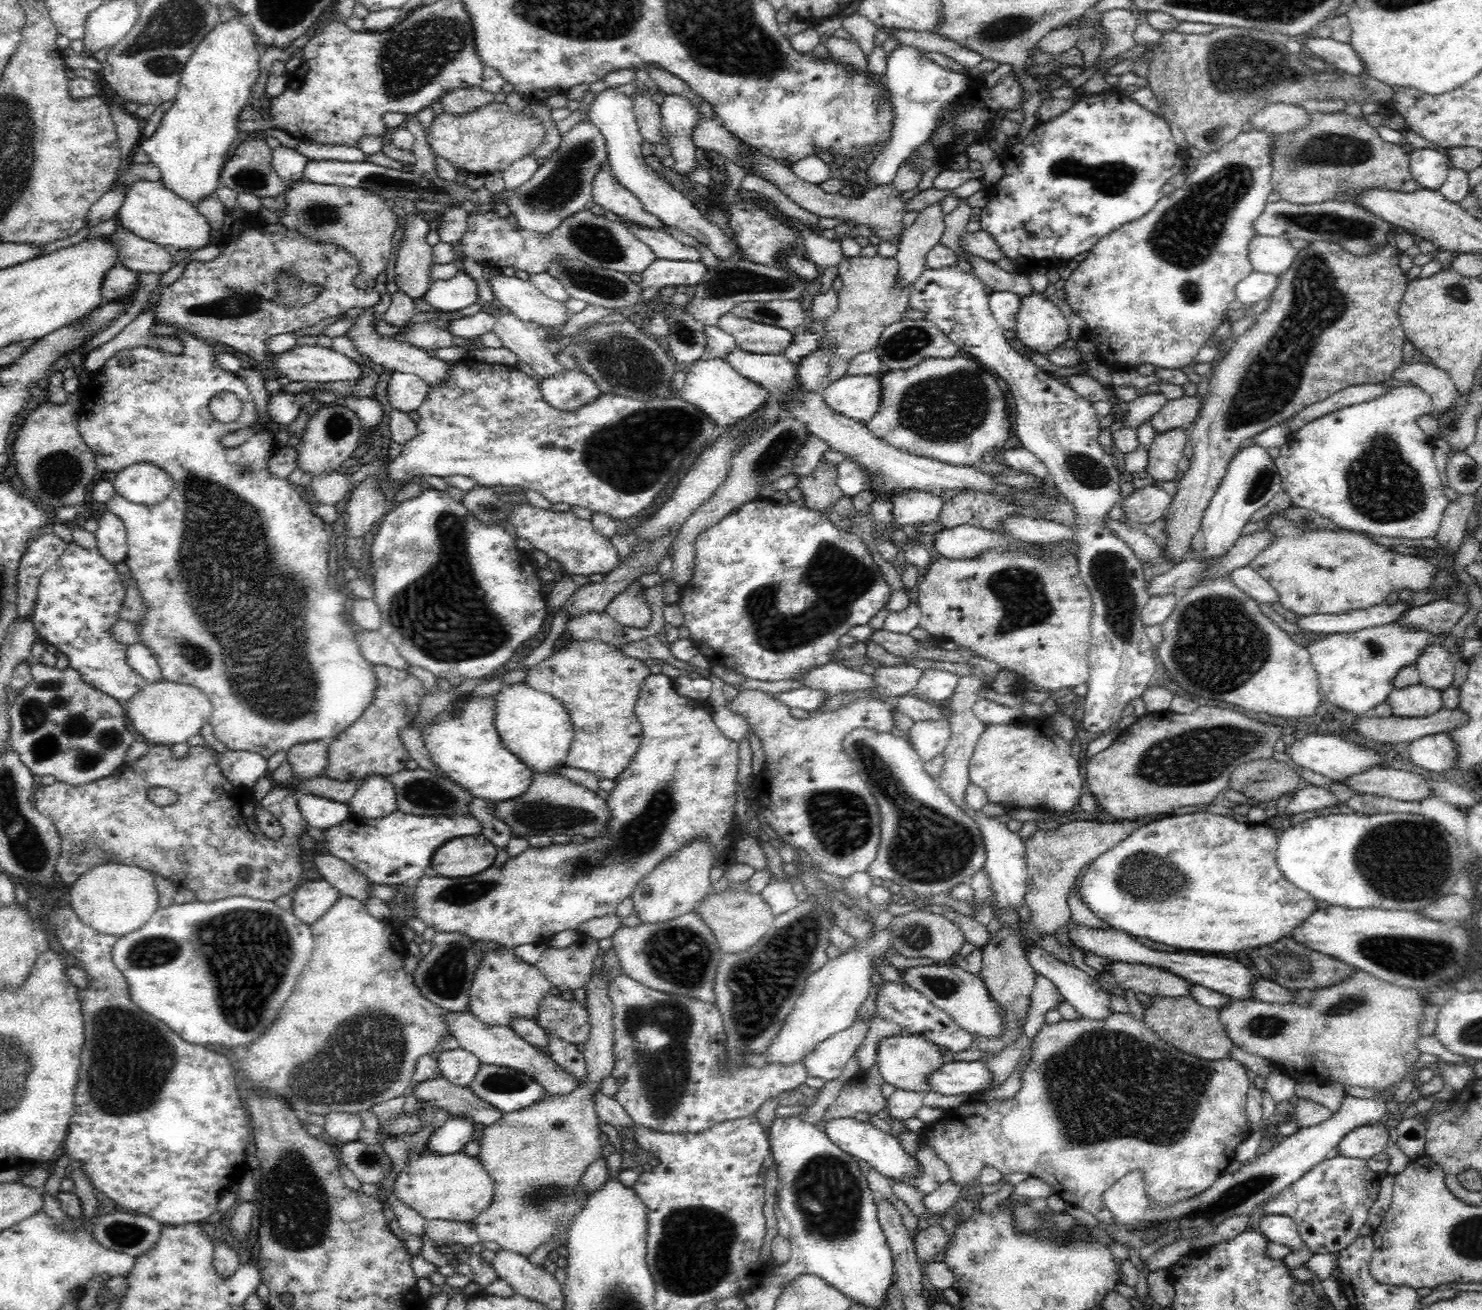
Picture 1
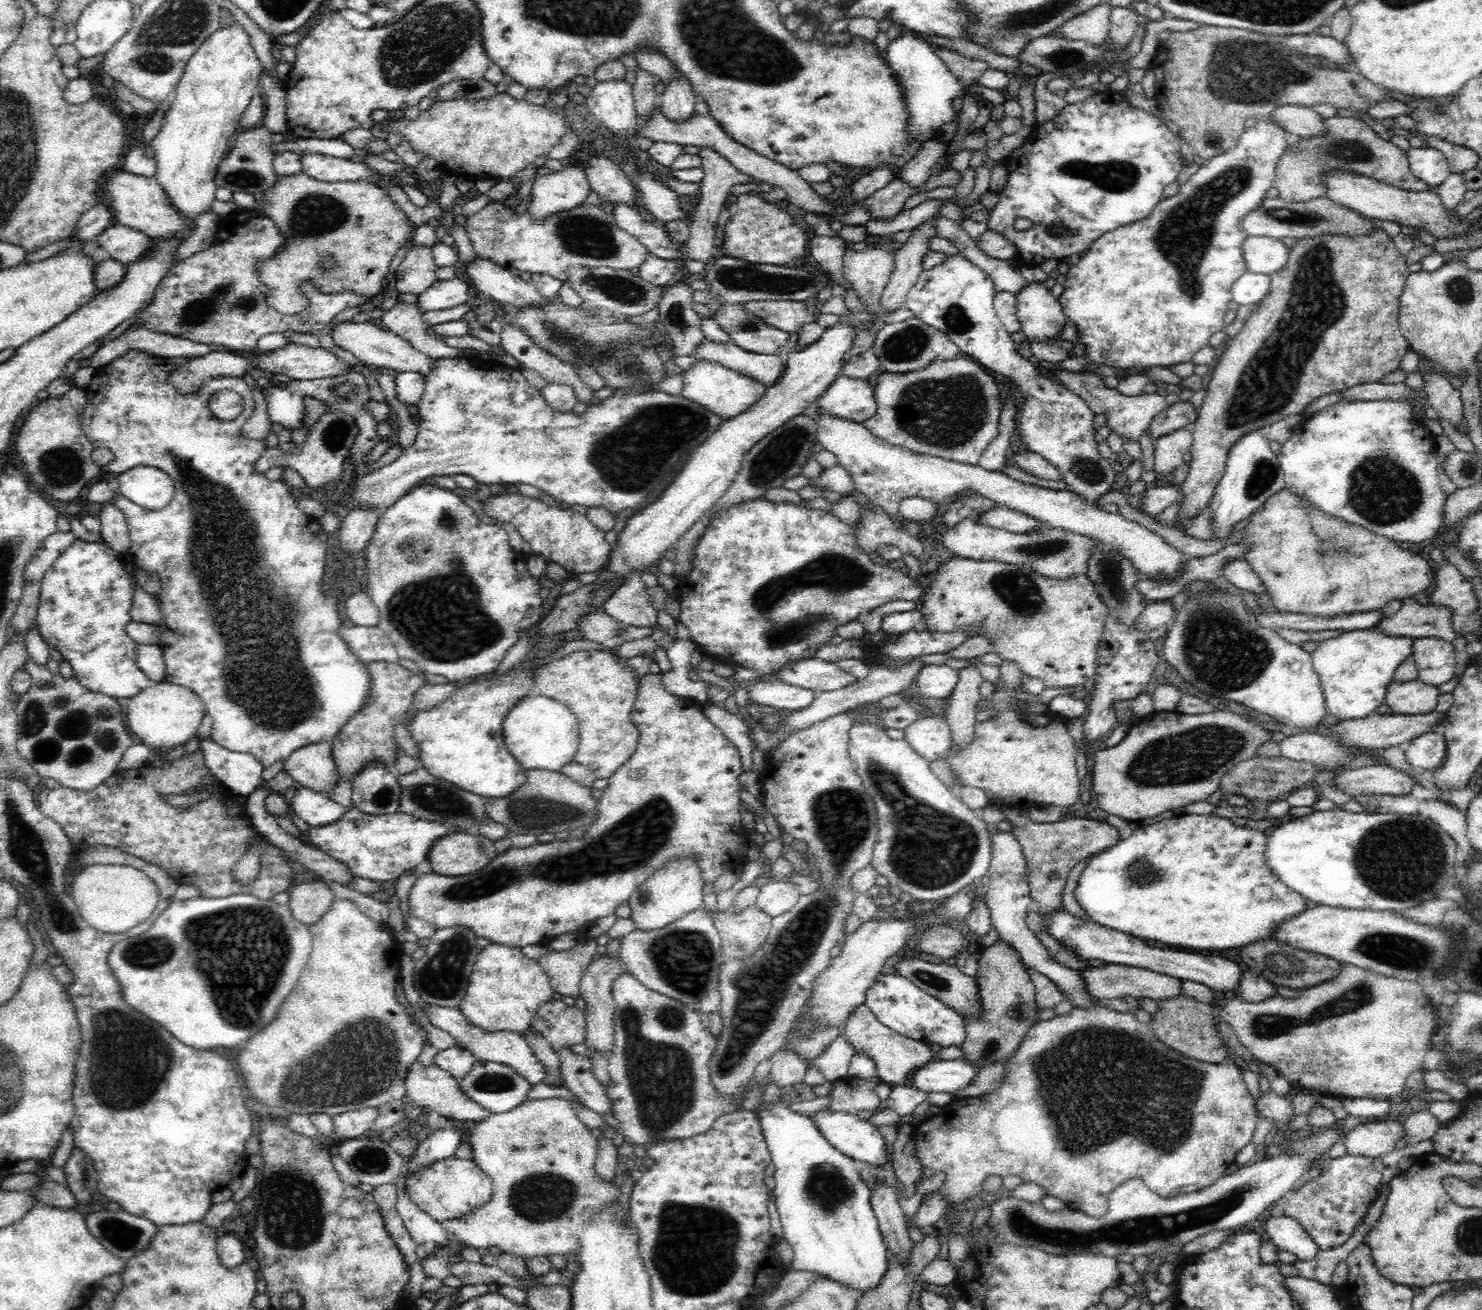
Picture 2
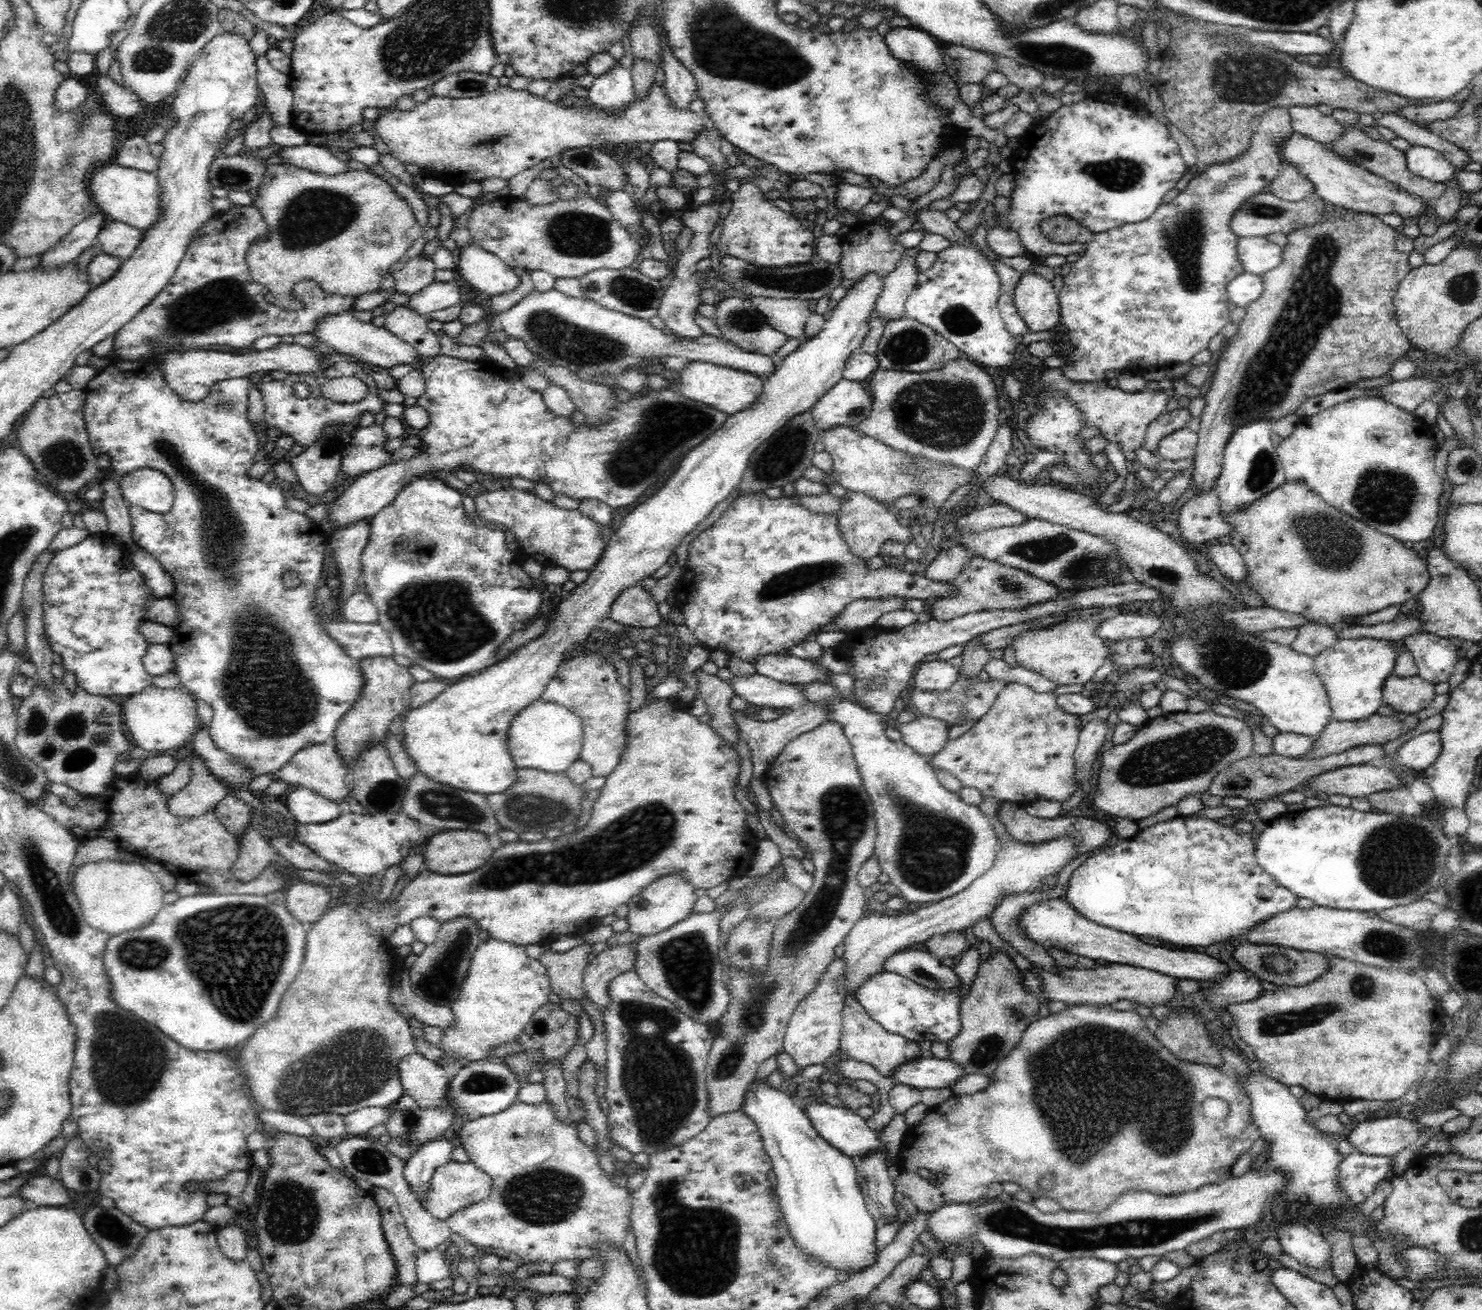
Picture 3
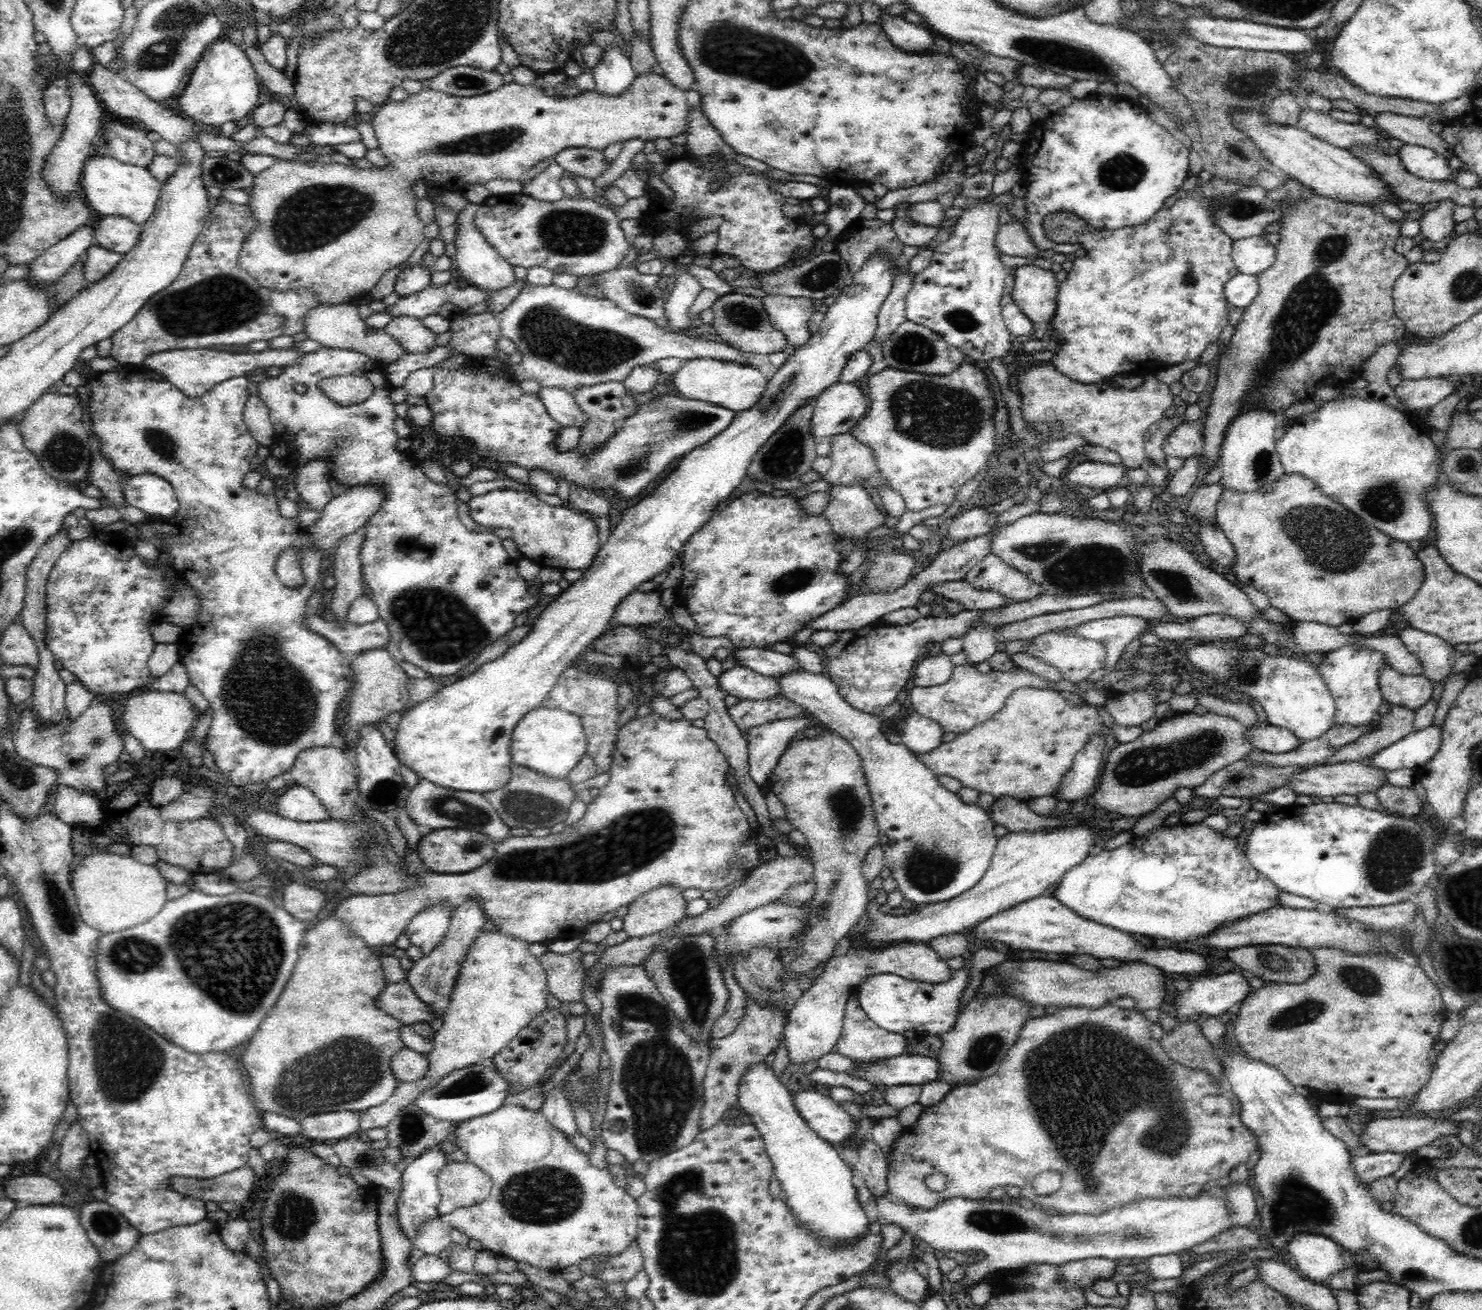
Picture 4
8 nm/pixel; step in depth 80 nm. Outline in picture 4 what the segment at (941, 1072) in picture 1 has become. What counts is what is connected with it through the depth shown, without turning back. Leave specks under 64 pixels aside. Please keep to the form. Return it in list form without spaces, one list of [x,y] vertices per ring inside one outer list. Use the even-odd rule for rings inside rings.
[[[898,1054],[876,1062],[855,1062],[851,1077],[868,1081],[872,1088],[900,1084],[928,1084],[936,1081],[938,1061],[920,1055]]]

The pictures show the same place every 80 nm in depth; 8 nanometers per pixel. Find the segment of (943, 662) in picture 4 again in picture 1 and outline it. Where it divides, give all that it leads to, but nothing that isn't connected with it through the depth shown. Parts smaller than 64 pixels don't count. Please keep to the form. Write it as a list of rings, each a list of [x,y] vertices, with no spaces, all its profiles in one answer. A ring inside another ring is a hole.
[[[927,668],[913,690],[918,698],[941,705],[950,699],[958,682],[958,675],[952,671]]]

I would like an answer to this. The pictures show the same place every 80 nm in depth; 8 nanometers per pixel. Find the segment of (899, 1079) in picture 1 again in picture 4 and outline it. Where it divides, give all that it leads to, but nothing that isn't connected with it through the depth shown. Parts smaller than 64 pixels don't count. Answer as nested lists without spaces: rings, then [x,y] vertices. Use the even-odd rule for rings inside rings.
[[[856,997],[845,1004],[844,1021],[834,1051],[855,1062],[876,1062],[904,1054],[906,1039],[880,1028],[858,1005]]]

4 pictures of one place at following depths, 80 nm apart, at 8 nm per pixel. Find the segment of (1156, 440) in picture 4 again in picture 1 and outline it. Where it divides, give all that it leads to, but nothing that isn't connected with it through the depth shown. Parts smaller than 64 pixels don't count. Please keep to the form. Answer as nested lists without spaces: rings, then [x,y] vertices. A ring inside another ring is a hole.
[[[1196,396],[1169,400],[1149,420],[1155,434],[1162,434],[1180,427],[1190,428],[1198,418],[1202,399]]]

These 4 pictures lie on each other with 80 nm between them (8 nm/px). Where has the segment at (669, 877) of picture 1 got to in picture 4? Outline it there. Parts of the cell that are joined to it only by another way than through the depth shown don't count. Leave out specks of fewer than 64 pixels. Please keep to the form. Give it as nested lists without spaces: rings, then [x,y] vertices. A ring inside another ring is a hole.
[[[662,885],[636,897],[622,918],[628,938],[650,936],[666,930],[685,916],[686,901],[680,887]]]

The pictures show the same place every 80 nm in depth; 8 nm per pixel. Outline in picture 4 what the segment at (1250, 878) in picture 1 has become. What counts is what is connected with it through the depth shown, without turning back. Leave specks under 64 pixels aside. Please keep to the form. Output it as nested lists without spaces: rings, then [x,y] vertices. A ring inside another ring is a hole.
[[[1181,822],[1179,826],[1162,825],[1141,837],[1134,836],[1129,843],[1119,848],[1104,849],[1095,856],[1087,856],[1078,866],[1073,866],[1068,872],[1063,874],[1050,896],[1056,898],[1062,905],[1070,908],[1082,918],[1099,922],[1101,925],[1109,926],[1125,933],[1158,936],[1158,938],[1166,938],[1166,940],[1174,940],[1174,942],[1184,942],[1184,940],[1202,938],[1204,934],[1216,930],[1218,926],[1222,926],[1226,922],[1234,922],[1238,918],[1244,918],[1244,916],[1250,916],[1250,914],[1256,914],[1256,912],[1262,912],[1262,910],[1277,906],[1278,889],[1272,884],[1272,881],[1252,867],[1248,859],[1246,859],[1246,855],[1244,855],[1244,850],[1240,849],[1238,842],[1234,838],[1227,838],[1221,832],[1210,830],[1204,824],[1194,823],[1188,825]]]

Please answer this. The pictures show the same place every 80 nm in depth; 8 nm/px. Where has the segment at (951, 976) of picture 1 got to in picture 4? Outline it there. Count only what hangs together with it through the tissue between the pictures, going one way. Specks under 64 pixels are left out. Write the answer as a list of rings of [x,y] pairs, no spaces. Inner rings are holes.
[[[866,906],[866,908],[864,908],[864,914],[858,918],[858,922],[856,922],[854,928],[852,928],[846,936],[849,941],[848,952],[846,952],[844,956],[834,956],[824,964],[822,969],[816,974],[812,986],[804,992],[800,997],[800,1000],[796,1002],[794,1008],[789,1012],[783,1038],[786,1040],[790,1061],[803,1064],[806,1060],[818,1060],[820,1056],[824,1056],[824,1054],[834,1051],[836,1040],[838,1040],[838,1036],[840,1036],[843,1026],[845,1004],[848,1002],[848,998],[846,998],[846,996],[848,996],[848,990],[860,985],[871,976],[895,974],[911,981],[928,983],[950,980],[951,969],[947,962],[940,958],[938,953],[928,945],[928,942],[926,944],[924,944],[924,942],[892,942],[892,944],[886,944],[886,946],[880,946],[880,948],[877,948],[877,946],[876,948],[869,946],[869,942],[865,940],[865,932],[870,923],[869,910],[867,910]]]

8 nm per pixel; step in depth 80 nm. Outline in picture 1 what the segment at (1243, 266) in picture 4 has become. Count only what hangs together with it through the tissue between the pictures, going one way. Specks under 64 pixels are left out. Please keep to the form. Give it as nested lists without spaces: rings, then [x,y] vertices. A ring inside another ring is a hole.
[[[1255,236],[1248,246],[1248,259],[1254,272],[1278,277],[1292,265],[1294,249],[1284,238]]]

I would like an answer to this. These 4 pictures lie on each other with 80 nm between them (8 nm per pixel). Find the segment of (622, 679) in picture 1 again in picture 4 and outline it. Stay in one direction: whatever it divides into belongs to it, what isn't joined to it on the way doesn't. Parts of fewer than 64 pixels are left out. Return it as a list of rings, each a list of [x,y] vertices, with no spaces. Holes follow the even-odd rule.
[[[570,666],[560,675],[542,704],[542,708],[564,710],[582,720],[584,733],[588,740],[587,754],[594,759],[599,773],[608,772],[613,760],[611,752],[615,751],[619,732],[616,726],[619,718],[618,694],[617,684],[612,682],[603,670],[597,668],[583,670]]]

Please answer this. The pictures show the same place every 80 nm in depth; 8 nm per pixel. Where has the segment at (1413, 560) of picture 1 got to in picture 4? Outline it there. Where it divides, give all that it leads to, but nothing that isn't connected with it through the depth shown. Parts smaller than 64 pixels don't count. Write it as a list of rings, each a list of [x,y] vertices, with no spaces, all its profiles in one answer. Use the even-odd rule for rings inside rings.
[[[1284,472],[1280,477],[1273,484],[1256,491],[1238,492],[1234,491],[1234,489],[1223,489],[1220,498],[1218,498],[1218,504],[1216,504],[1216,525],[1224,531],[1228,540],[1232,543],[1232,547],[1234,547],[1234,562],[1228,567],[1233,572],[1236,580],[1243,584],[1250,584],[1256,590],[1267,594],[1271,602],[1270,606],[1281,610],[1293,621],[1320,622],[1335,627],[1344,623],[1354,624],[1354,622],[1369,612],[1384,610],[1385,608],[1394,610],[1414,598],[1416,591],[1424,580],[1424,567],[1422,561],[1416,556],[1416,551],[1408,547],[1405,542],[1389,537],[1387,534],[1380,532],[1372,525],[1359,519],[1351,510],[1326,496],[1316,483],[1312,483],[1303,474],[1286,474]]]

